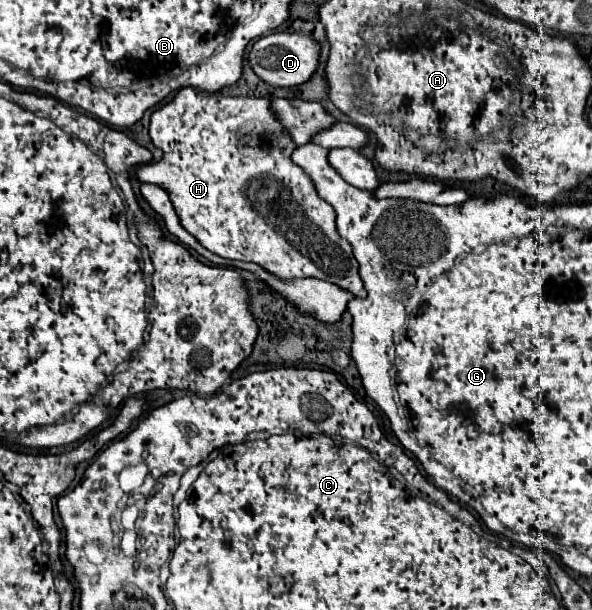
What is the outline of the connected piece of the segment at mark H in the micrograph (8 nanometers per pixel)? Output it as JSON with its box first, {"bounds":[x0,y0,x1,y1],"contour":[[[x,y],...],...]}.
{"bounds":[138,88,366,298],"contour":[[[182,88],[178,90],[178,94],[164,106],[156,108],[152,112],[150,118],[150,138],[154,142],[154,146],[164,150],[164,158],[156,164],[148,164],[148,166],[140,166],[138,168],[138,180],[140,182],[150,182],[150,184],[160,184],[162,188],[166,188],[170,192],[170,200],[174,202],[174,208],[180,216],[182,226],[194,234],[198,238],[200,244],[204,244],[210,252],[224,256],[224,258],[232,258],[232,260],[244,260],[244,262],[256,262],[260,266],[264,266],[266,270],[270,270],[272,274],[276,274],[278,278],[300,278],[300,276],[314,276],[320,280],[328,280],[332,284],[338,284],[350,292],[354,292],[354,296],[366,298],[366,288],[362,278],[358,276],[358,264],[354,260],[352,248],[346,240],[340,238],[340,234],[336,232],[336,224],[334,224],[334,208],[322,200],[312,182],[308,180],[306,174],[302,174],[302,168],[298,168],[292,160],[290,154],[294,150],[294,142],[282,132],[282,126],[278,124],[278,120],[274,118],[274,114],[270,112],[270,100],[268,98],[246,96],[246,97],[232,97],[223,96],[219,94],[209,94],[192,90],[192,88]]]}

